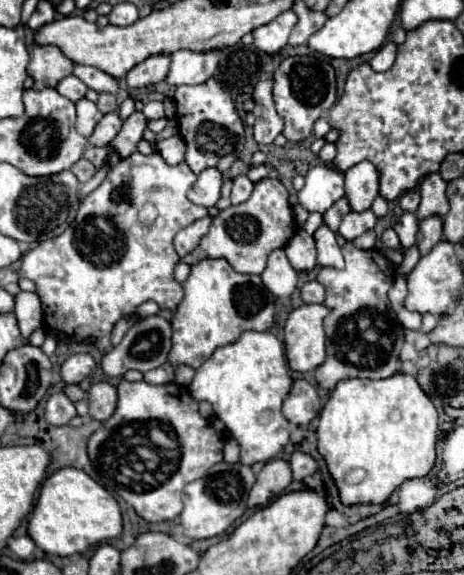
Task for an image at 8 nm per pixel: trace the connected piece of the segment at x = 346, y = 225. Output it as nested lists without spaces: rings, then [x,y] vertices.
[[[370,209],[362,211],[362,213],[350,211],[350,213],[342,219],[338,233],[340,233],[344,239],[354,241],[354,239],[356,239],[358,235],[362,235],[364,231],[374,229],[374,225],[376,225],[376,215],[374,215]]]

